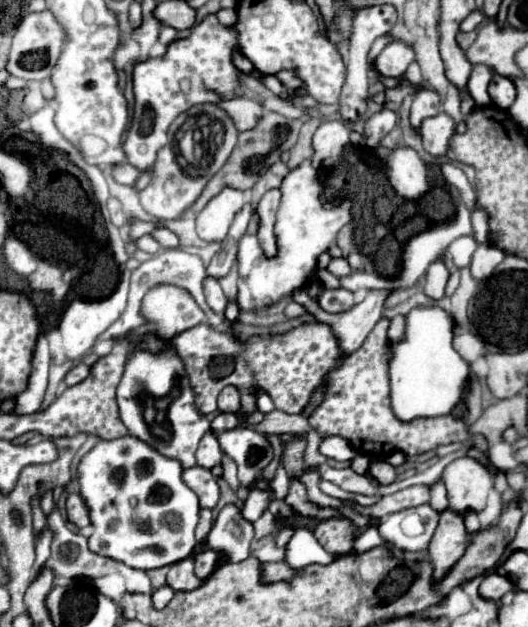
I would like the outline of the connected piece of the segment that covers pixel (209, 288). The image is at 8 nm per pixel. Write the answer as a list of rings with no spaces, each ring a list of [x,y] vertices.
[[[207,276],[207,278],[203,280],[203,290],[205,290],[207,304],[209,304],[215,312],[223,314],[223,310],[225,310],[225,306],[227,306],[227,298],[225,298],[225,294],[223,294],[223,290],[221,290],[217,278]]]

